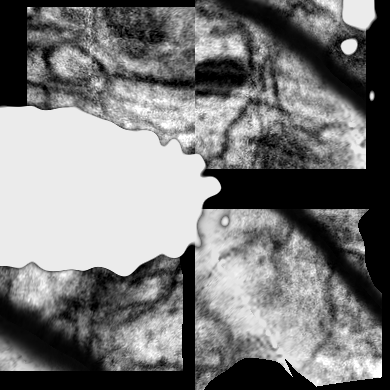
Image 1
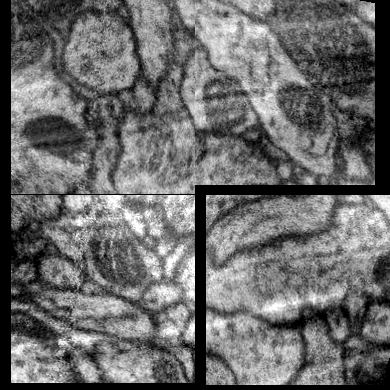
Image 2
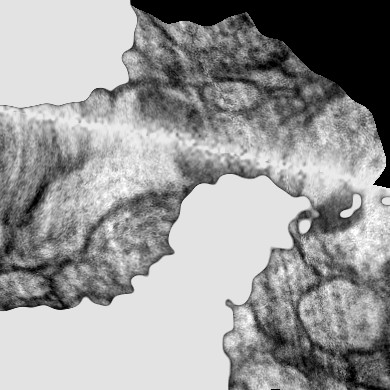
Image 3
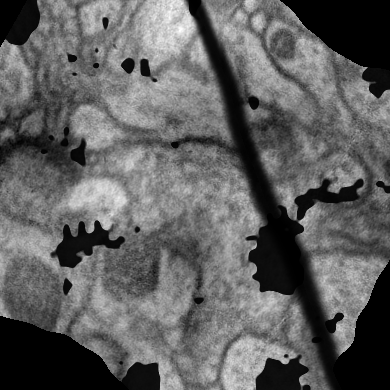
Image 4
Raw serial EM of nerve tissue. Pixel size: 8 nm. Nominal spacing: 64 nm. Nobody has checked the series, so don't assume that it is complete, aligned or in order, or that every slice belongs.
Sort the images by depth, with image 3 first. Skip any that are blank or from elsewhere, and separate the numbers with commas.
3, 4, 1, 2

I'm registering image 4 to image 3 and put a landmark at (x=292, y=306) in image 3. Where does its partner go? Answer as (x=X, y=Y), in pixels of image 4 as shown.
(x=230, y=334)

